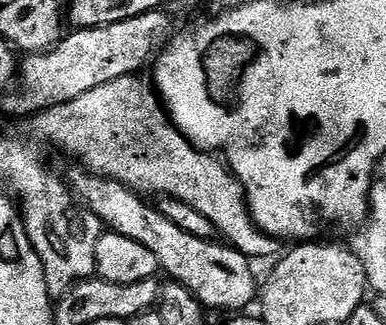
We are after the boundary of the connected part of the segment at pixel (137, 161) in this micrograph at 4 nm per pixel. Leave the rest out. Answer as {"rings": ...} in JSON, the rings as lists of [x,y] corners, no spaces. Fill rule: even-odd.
{"rings":[[[139,75],[122,77],[113,79],[113,83],[104,83],[93,91],[85,91],[85,95],[77,95],[77,99],[69,103],[61,103],[38,114],[34,118],[35,129],[49,144],[64,149],[71,157],[76,157],[86,172],[96,173],[98,177],[111,177],[140,195],[155,193],[154,195],[159,197],[172,197],[181,203],[189,203],[193,211],[201,211],[201,215],[205,215],[205,219],[213,223],[218,236],[231,248],[244,253],[248,259],[274,258],[280,252],[280,238],[270,237],[255,224],[241,182],[220,158],[220,162],[215,158],[218,156],[214,152],[197,149],[187,142],[185,135],[181,135],[179,128],[167,116],[152,82],[142,81],[143,79]]]}

